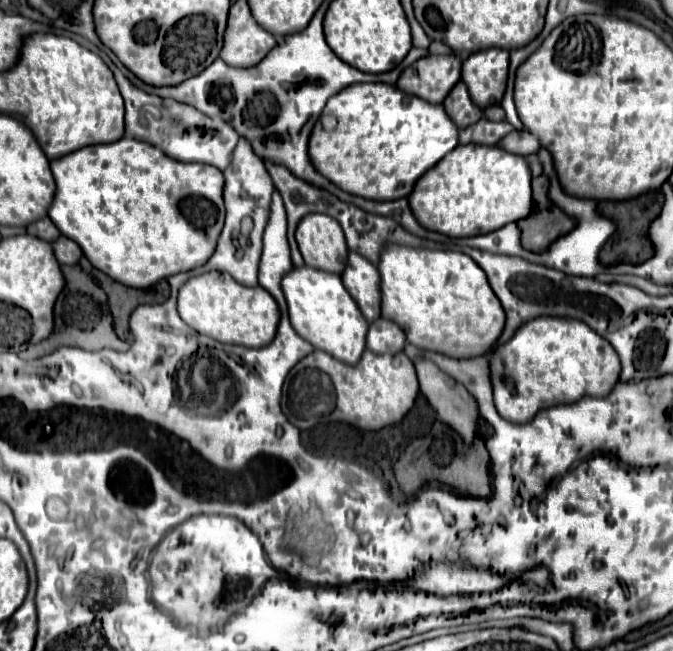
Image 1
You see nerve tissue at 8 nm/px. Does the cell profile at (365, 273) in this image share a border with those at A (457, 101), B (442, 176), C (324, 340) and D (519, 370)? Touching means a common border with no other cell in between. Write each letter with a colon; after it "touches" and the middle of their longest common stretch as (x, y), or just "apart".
A: apart
B: apart
C: touches (353, 300)
D: apart

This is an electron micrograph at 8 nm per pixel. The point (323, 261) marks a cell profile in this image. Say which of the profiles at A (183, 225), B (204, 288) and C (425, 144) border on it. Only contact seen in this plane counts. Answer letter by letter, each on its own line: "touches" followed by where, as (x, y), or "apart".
A: apart
B: apart
C: apart

